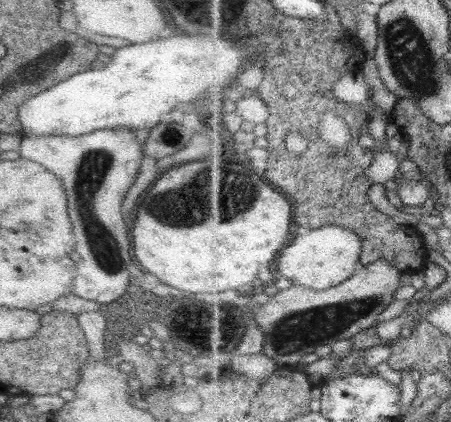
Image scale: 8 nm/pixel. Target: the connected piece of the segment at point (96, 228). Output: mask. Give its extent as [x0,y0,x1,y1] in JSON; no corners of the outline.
[18,126,144,308]

